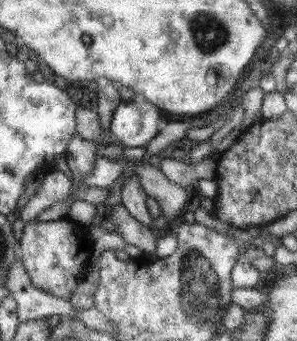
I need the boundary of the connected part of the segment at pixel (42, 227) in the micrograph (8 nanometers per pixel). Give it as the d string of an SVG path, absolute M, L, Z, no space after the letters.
M34 219L24 223L18 244L21 250L19 258L33 286L56 298L69 300L73 290L83 279L92 256L92 241L87 229L67 219L44 222Z

